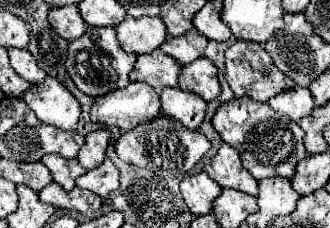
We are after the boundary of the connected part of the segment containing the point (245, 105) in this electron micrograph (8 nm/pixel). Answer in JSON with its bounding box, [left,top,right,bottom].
[213,98,307,180]

